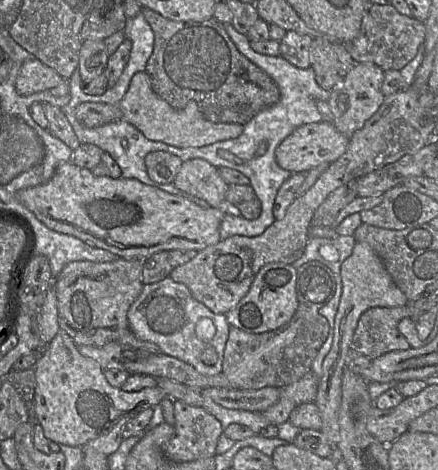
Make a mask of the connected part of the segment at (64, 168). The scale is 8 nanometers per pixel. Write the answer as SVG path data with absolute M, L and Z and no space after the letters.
M71 161L60 164L48 182L18 191L17 199L49 229L79 238L123 259L147 259L166 250L201 251L213 246L221 241L219 230L226 214L225 209L204 209L183 197L145 185L136 179L95 176L91 170L80 168Z

